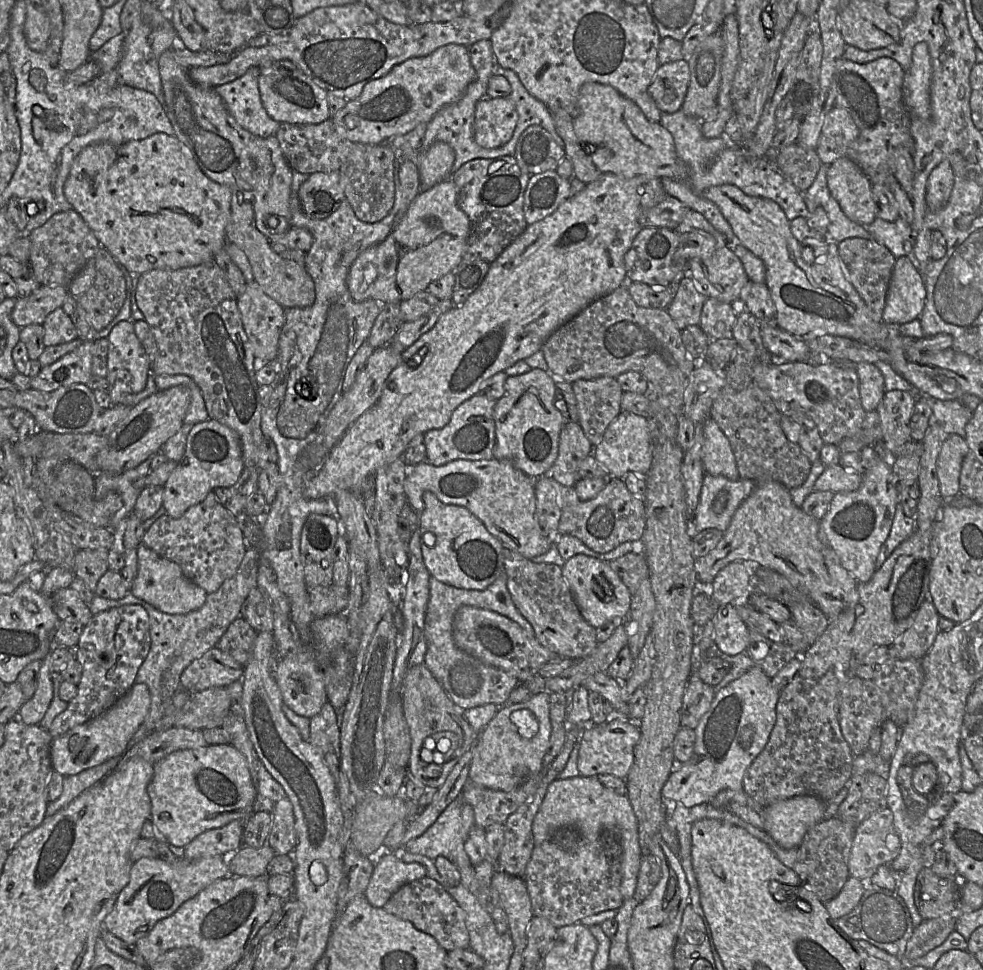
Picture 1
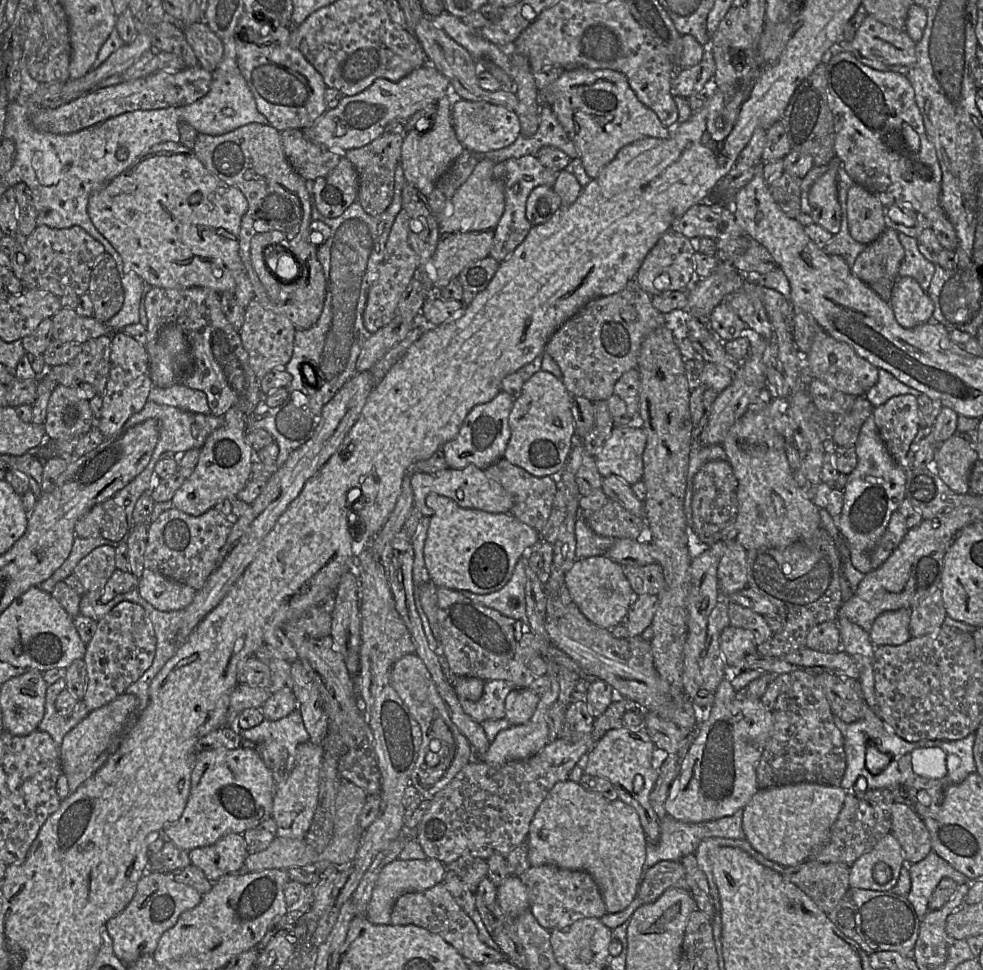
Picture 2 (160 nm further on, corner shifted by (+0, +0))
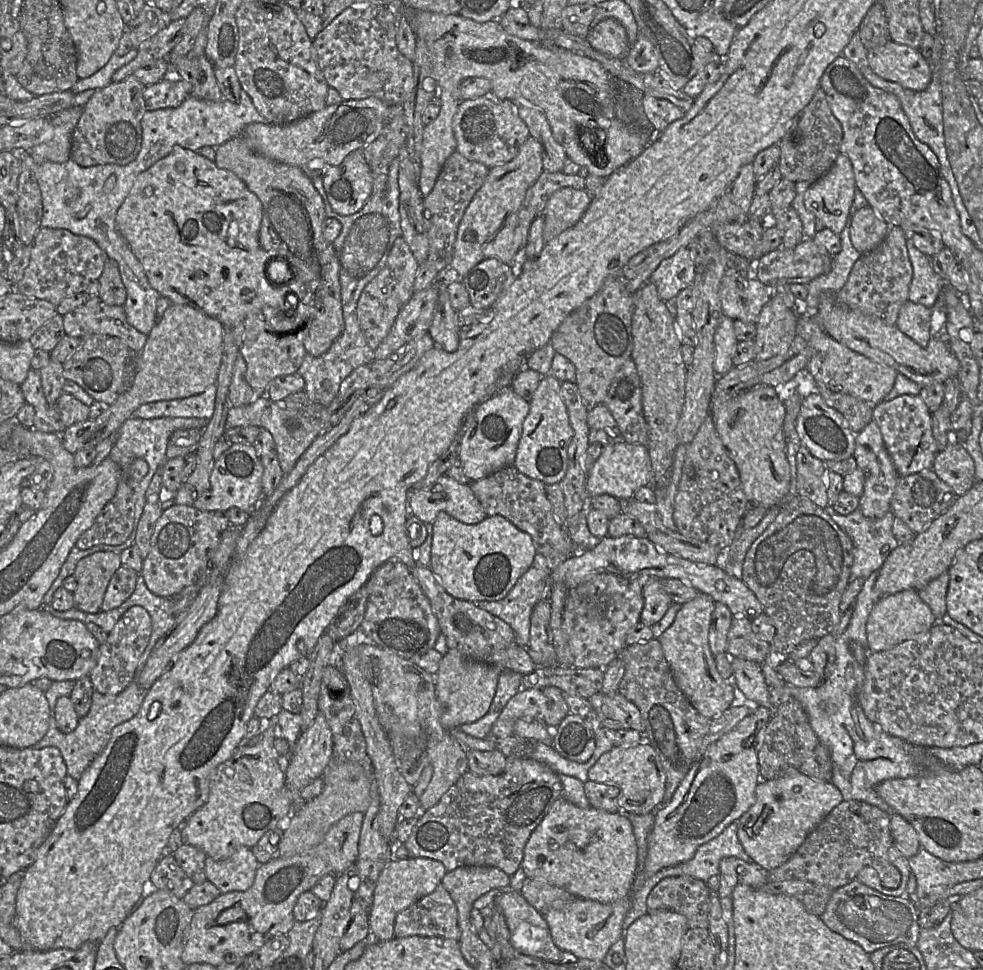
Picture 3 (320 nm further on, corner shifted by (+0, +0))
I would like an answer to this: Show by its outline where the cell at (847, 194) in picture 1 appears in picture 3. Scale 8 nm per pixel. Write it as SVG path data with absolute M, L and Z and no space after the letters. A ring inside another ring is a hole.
M867 205L854 214L850 236L855 249L861 254L876 248L887 236L888 225L870 206Z

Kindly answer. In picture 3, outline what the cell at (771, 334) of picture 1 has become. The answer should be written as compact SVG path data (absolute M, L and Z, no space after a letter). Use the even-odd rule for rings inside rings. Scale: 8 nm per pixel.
M736 270L723 275L719 289L724 316L746 323L757 322L773 294L773 286L761 283L753 275L740 275Z

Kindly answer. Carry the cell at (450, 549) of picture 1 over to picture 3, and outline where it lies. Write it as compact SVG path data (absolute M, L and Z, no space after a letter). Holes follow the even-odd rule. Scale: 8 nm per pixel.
M441 511L432 526L431 571L458 599L477 603L505 598L537 554L531 536L503 516L487 516L477 524L465 524Z

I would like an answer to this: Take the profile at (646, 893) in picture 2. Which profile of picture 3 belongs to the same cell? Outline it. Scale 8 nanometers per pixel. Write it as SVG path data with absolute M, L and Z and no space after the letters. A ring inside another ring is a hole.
M688 875L662 879L647 897L647 910L671 910L684 915L688 928L708 928L710 889L707 883Z

